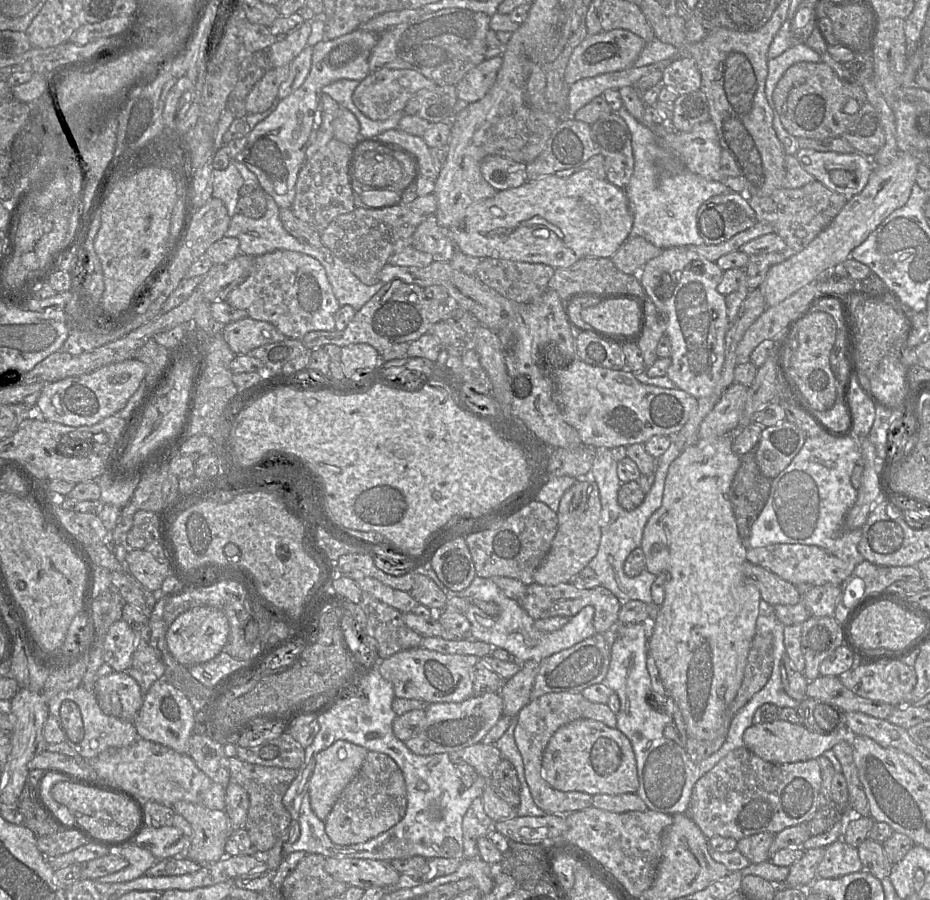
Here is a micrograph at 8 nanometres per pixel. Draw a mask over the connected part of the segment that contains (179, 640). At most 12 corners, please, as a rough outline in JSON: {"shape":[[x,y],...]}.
{"shape":[[198,606],[169,626],[183,666],[210,661],[230,632],[225,614]]}

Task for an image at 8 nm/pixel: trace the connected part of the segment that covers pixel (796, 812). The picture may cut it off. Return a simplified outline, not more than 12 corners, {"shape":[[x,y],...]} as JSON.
{"shape":[[743,746],[695,783],[686,816],[738,841],[807,823],[817,759]]}

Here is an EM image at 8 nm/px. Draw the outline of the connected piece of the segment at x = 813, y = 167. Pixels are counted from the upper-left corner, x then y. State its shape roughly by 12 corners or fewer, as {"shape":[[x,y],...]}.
{"shape":[[802,148],[795,156],[816,181],[847,198],[874,169],[858,152]]}

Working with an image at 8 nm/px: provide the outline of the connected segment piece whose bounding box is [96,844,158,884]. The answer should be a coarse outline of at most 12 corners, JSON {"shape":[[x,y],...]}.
{"shape":[[136,844],[115,852],[128,866],[97,878],[112,884],[145,875],[158,862],[150,851]]}

